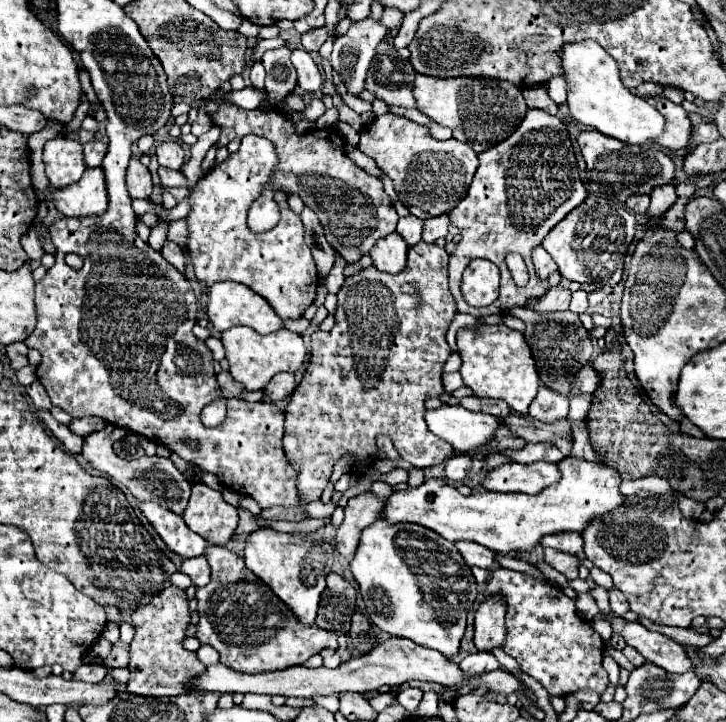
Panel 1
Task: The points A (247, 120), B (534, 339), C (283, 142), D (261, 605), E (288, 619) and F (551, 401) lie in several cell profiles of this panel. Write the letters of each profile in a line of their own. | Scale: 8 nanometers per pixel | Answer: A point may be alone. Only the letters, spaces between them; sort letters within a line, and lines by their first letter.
A C
B
D E
F

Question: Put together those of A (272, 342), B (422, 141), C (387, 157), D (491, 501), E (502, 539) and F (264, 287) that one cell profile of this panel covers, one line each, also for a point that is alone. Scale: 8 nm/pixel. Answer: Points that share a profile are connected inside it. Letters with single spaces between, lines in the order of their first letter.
A
B C
D E
F

